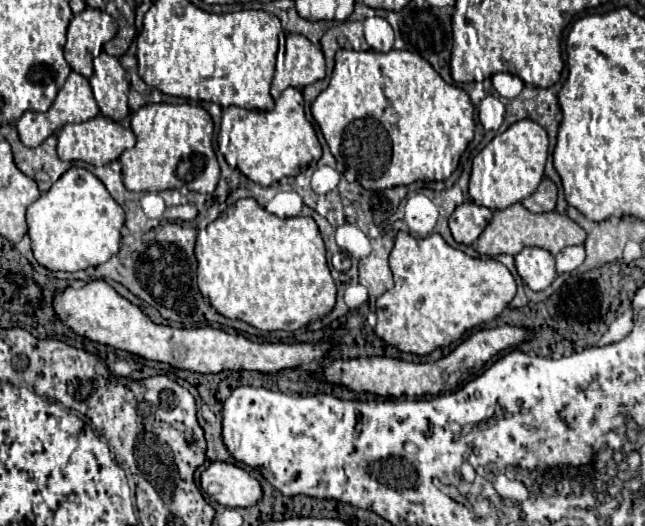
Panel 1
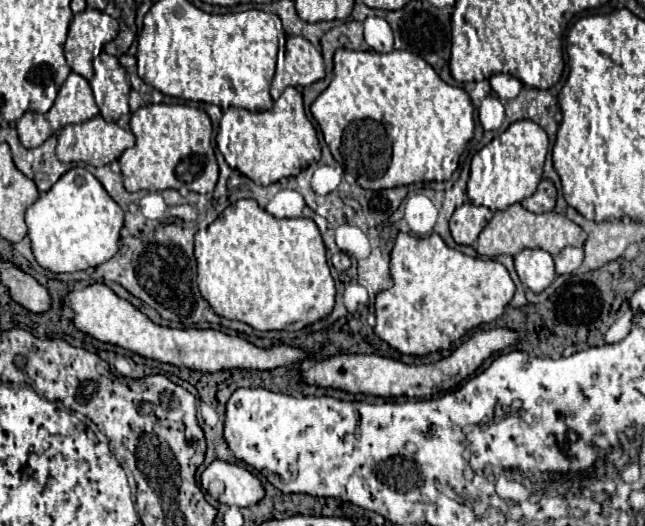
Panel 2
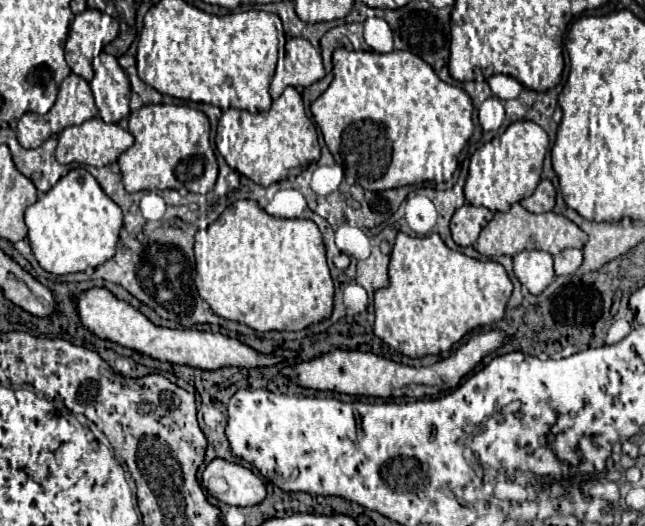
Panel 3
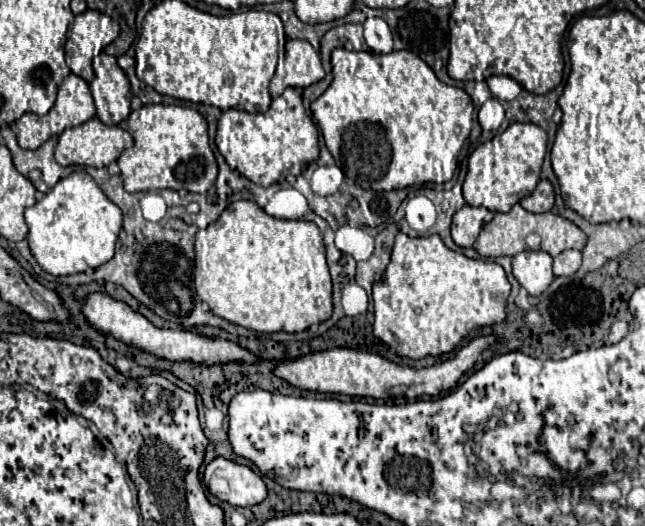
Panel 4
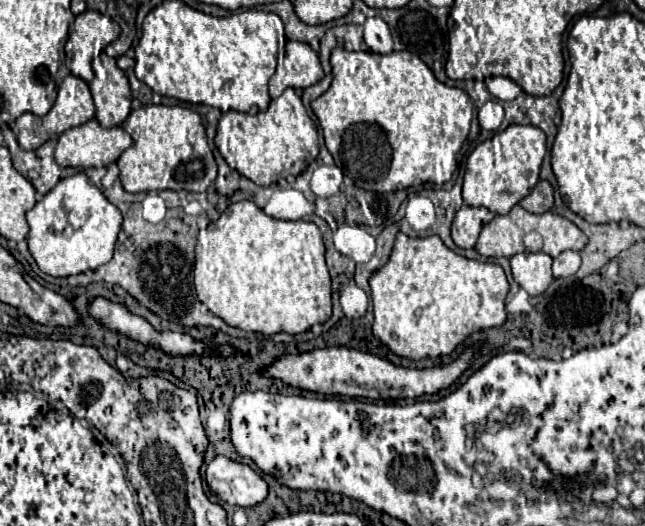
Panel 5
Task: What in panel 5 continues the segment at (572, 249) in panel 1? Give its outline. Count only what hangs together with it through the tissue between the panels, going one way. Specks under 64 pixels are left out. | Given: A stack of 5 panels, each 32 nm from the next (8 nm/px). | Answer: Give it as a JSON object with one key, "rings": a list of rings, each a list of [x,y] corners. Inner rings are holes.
{"rings":[[[562,252],[560,256],[554,258],[554,278],[566,278],[566,276],[574,276],[580,268],[580,252]]]}

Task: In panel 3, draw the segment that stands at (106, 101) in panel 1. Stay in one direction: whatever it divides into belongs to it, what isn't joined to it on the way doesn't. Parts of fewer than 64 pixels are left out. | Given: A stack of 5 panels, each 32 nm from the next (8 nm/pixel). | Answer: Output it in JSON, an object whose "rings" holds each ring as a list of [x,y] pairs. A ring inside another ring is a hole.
{"rings":[[[106,52],[94,58],[94,80],[90,82],[96,108],[106,124],[118,124],[130,114],[130,82],[118,60]]]}

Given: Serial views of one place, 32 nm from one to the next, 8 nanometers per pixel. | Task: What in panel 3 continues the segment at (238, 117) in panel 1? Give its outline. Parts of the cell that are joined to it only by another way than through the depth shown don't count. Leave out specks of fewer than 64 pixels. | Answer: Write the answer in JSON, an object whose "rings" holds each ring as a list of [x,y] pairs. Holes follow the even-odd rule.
{"rings":[[[286,88],[284,94],[272,102],[268,112],[250,114],[236,108],[226,110],[218,122],[216,146],[230,168],[234,166],[240,174],[260,186],[298,176],[308,164],[320,158],[318,130],[306,116],[302,96],[296,88]]]}

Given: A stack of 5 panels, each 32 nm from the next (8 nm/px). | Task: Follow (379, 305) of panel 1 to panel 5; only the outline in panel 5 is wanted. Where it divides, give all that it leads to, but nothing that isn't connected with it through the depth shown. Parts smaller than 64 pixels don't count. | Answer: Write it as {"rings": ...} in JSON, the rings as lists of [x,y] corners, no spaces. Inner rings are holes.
{"rings":[[[398,232],[388,264],[370,276],[370,290],[374,306],[374,336],[382,340],[396,356],[412,360],[450,356],[454,348],[460,346],[470,334],[496,328],[506,322],[504,300],[508,294],[508,280],[504,270],[498,264],[468,260],[460,254],[454,254],[438,236],[410,238]]]}

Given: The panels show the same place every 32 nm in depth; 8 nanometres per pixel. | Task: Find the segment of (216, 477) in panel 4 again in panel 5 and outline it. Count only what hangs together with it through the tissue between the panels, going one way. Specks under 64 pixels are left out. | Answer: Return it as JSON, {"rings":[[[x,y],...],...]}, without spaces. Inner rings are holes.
{"rings":[[[216,456],[206,468],[210,492],[234,506],[256,506],[268,494],[268,484],[250,466]]]}

